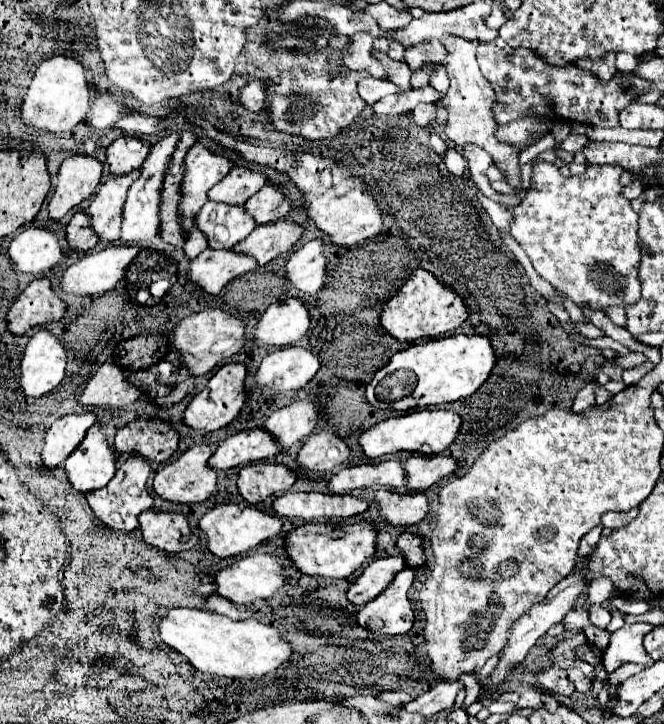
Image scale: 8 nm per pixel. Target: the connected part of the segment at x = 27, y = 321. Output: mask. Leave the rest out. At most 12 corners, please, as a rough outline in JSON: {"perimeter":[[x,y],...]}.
{"perimeter":[[34,279],[6,315],[8,333],[60,321],[50,279]]}

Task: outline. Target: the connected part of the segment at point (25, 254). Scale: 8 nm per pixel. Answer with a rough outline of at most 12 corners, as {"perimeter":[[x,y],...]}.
{"perimeter":[[20,229],[8,255],[18,271],[40,275],[62,259],[58,235]]}

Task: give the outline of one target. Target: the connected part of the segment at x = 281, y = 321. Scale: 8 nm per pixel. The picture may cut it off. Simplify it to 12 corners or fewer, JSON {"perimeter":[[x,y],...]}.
{"perimeter":[[294,297],[272,303],[252,329],[256,347],[286,347],[310,327]]}

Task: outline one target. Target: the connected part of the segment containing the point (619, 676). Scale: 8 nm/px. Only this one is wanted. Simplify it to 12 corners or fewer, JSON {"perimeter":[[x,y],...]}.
{"perimeter":[[622,663],[612,675],[610,685],[616,687],[626,677],[644,669],[644,665]]}

